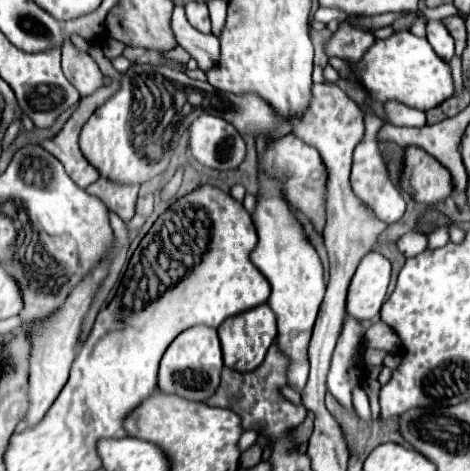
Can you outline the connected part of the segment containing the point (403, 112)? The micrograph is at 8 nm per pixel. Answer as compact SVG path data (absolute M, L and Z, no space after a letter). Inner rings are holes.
M386 102L384 104L386 118L394 126L424 126L426 124L426 114L422 110L404 106L400 102Z

